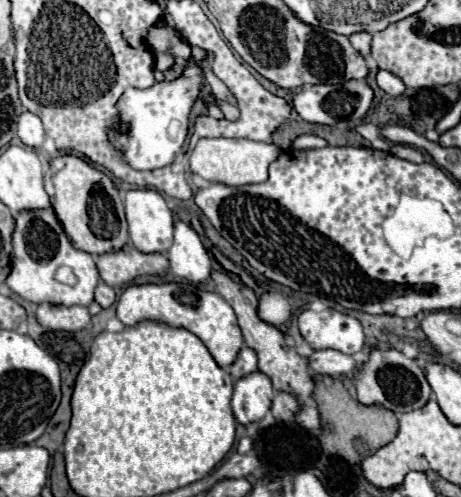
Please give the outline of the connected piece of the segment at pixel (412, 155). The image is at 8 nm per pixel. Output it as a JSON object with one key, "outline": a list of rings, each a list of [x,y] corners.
{"outline":[[[394,144],[394,146],[390,148],[390,152],[392,152],[394,156],[398,156],[398,158],[402,158],[402,160],[408,160],[408,162],[414,162],[414,164],[422,164],[422,162],[424,162],[424,160],[422,160],[422,154],[420,154],[416,148],[412,148],[412,146]]]}

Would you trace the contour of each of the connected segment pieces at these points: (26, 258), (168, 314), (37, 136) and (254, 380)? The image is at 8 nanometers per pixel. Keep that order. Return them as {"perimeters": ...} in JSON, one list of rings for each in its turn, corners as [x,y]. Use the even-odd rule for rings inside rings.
{"perimeters":[[[[52,208],[44,210],[22,210],[14,216],[14,234],[12,234],[12,262],[6,286],[30,302],[50,302],[64,306],[88,306],[94,300],[94,288],[98,284],[98,268],[94,258],[88,252],[76,250],[68,240],[60,220]],[[68,266],[76,274],[76,284],[60,284],[56,280],[56,270]]],[[[164,282],[164,284],[134,284],[128,286],[116,302],[116,316],[124,326],[136,326],[142,320],[164,322],[168,326],[178,326],[194,332],[210,350],[218,366],[226,368],[236,360],[236,352],[242,348],[242,332],[236,322],[232,306],[218,296],[188,282]]],[[[24,112],[18,118],[18,138],[26,144],[26,146],[34,146],[40,148],[44,142],[44,128],[42,122],[36,114],[32,112]]],[[[252,372],[236,380],[232,396],[232,412],[238,422],[250,426],[266,416],[272,398],[274,398],[274,388],[270,378],[262,372]]]]}

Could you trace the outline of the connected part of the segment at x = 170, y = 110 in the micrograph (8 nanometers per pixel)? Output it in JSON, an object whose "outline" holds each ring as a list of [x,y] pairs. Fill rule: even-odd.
{"outline":[[[188,66],[182,76],[174,82],[156,82],[148,90],[128,88],[120,98],[120,118],[130,124],[130,132],[112,132],[116,148],[122,152],[124,160],[136,170],[162,168],[182,152],[182,144],[188,132],[188,114],[202,88],[200,68]]]}

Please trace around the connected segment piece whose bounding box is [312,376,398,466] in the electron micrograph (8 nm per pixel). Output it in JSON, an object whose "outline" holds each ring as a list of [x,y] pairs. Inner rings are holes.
{"outline":[[[314,376],[312,398],[318,402],[316,406],[322,422],[322,434],[318,436],[322,450],[326,454],[336,454],[344,458],[350,466],[362,462],[366,456],[370,456],[372,452],[376,452],[396,436],[396,428],[398,428],[396,414],[380,404],[372,404],[372,406],[360,404],[350,396],[350,392],[344,388],[344,384],[338,378]]]}

